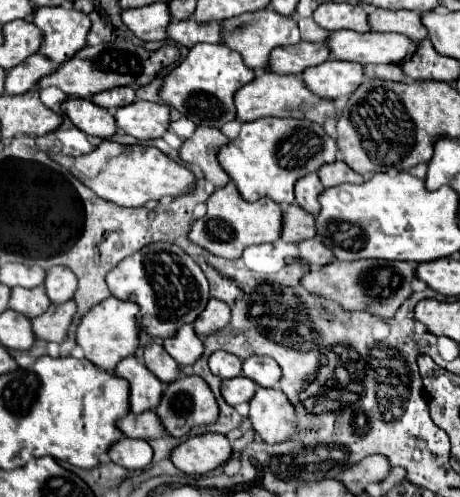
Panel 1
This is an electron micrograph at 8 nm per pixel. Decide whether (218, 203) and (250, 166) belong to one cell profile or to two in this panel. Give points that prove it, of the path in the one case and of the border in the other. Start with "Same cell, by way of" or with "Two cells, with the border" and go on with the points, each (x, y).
Two cells, with the border (231, 180), (236, 184), (243, 200), (254, 202), (259, 201), (262, 197), (270, 197), (270, 199), (273, 199), (283, 208)

